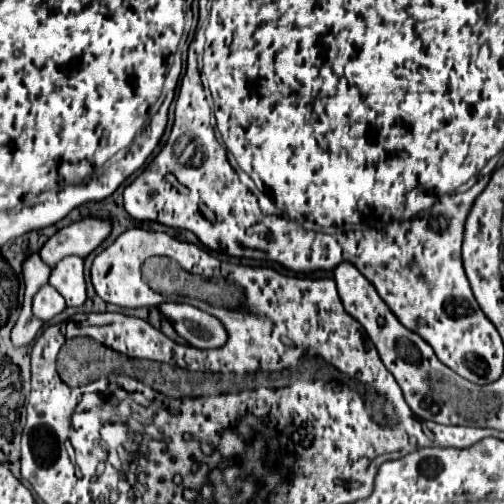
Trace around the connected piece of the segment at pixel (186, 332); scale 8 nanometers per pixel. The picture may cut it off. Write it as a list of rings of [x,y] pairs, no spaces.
[[[163,303],[159,311],[173,323],[175,331],[197,349],[217,349],[227,341],[221,321],[189,303]]]

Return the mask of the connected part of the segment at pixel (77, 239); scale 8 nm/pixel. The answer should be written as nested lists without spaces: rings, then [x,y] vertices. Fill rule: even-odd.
[[[85,217],[77,223],[71,223],[59,229],[39,251],[41,259],[53,267],[67,255],[87,257],[95,247],[99,247],[111,233],[113,225],[109,219]]]

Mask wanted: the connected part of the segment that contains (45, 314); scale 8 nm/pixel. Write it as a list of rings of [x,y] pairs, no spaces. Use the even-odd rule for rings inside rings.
[[[43,285],[33,297],[33,315],[41,321],[49,321],[65,309],[65,299],[61,293],[49,285]]]

